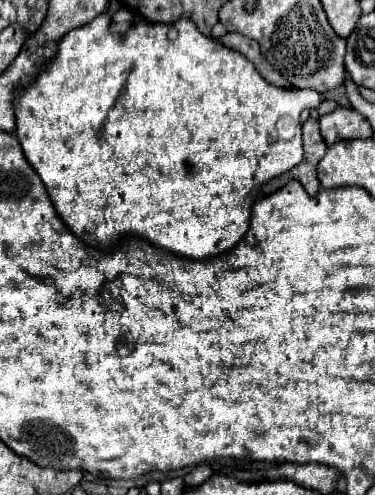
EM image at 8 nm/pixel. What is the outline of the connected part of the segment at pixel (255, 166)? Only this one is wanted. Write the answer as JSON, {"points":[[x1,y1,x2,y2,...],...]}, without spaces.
{"points":[[98,16,92,24,68,32,58,46,58,56,46,66,44,72,28,86,22,94,16,96,16,136,22,144,26,160,42,178,46,192,72,234,88,238,90,244,100,248,110,248,124,234,136,234,148,240,150,244,164,248,182,258,212,258,222,252,228,252,238,240,246,234,250,222,250,208,268,180,288,172,302,160,302,124,300,112,304,108,318,106,320,94,316,90,282,90,268,84,254,68,254,64,240,52,226,48,220,40,204,36,198,32,192,20,182,16,174,24,160,22,138,22,130,26,130,32,124,36,110,30,110,16]]}

